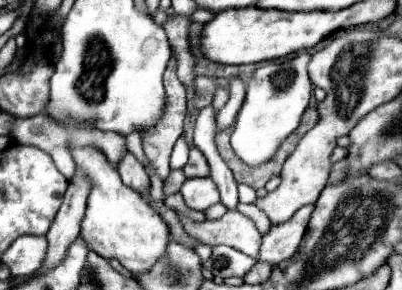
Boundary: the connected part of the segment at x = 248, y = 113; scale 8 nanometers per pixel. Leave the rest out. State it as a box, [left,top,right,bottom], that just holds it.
[232,53,312,165]

